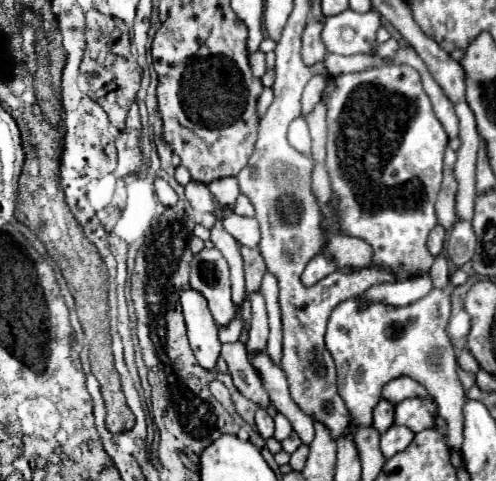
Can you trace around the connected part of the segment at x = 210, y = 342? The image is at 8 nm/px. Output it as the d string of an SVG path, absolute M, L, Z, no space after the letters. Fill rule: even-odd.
M188 287L180 289L180 303L186 319L190 347L198 359L198 363L212 371L216 367L216 359L220 355L220 339L218 339L218 325L212 319L208 309L208 301L202 297L200 291Z

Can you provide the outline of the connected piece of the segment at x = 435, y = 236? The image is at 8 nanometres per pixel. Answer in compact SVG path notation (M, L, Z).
M436 225L436 227L432 229L430 237L428 237L428 249L430 249L430 253L432 253L434 257L442 253L442 249L444 249L444 237L446 237L446 229L444 229L442 225Z

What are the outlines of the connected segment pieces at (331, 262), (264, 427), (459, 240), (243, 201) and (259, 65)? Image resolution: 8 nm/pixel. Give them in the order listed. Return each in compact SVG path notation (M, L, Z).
M332 235L330 245L316 257L310 259L302 273L302 283L306 287L318 283L328 273L336 269L362 269L372 263L374 249L370 243L350 235Z
M266 409L256 411L256 427L264 439L274 435L274 423L272 423L272 417L266 413Z
M458 221L448 231L448 243L446 243L448 259L456 267L462 267L464 263L468 263L472 259L474 249L476 249L476 235L472 231L472 223L470 221Z
M240 195L240 197L236 199L234 211L236 211L238 215L248 215L248 217L254 215L254 207L252 207L252 203L250 203L250 199L248 199L246 195Z
M256 51L256 53L252 53L250 55L250 67L252 67L252 73L258 77L258 79L262 79L262 75L266 73L266 63L264 63L264 53L260 53L260 51Z

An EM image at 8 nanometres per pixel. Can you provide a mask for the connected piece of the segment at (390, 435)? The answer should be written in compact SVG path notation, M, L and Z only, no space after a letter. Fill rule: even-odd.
M392 425L386 433L380 435L380 451L386 459L390 459L392 455L396 455L398 451L404 451L410 441L412 441L414 433L406 427L398 427L398 425Z

